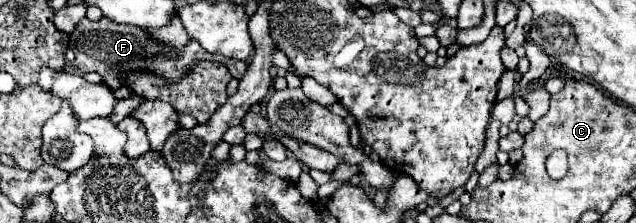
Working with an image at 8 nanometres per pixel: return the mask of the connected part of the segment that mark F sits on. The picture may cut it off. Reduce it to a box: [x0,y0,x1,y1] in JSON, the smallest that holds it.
[69,17,247,89]

